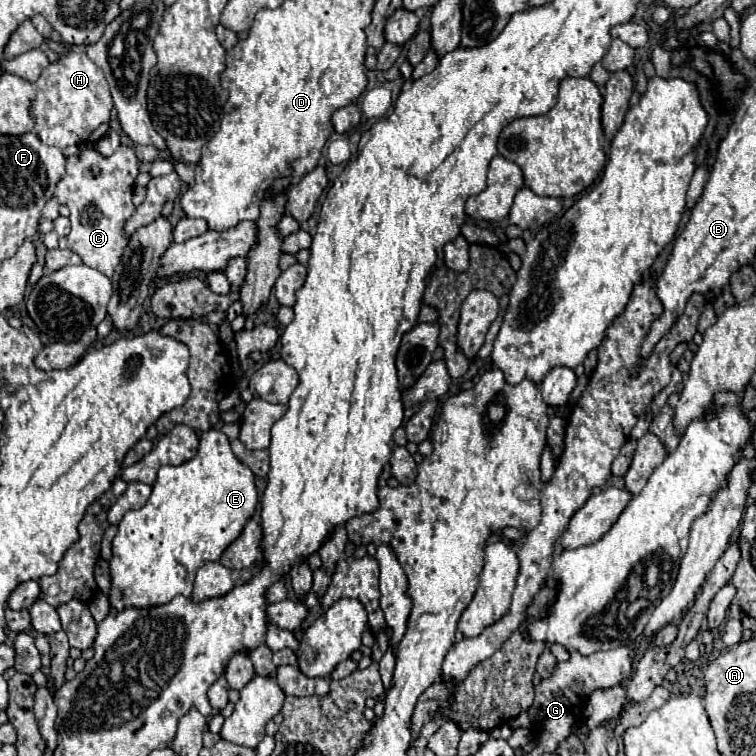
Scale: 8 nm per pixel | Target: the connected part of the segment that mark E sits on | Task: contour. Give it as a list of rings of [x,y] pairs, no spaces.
[[[220,429],[202,433],[196,455],[176,467],[160,467],[158,479],[152,485],[152,495],[142,509],[128,511],[118,525],[118,533],[112,541],[112,589],[108,593],[110,607],[124,609],[126,605],[150,607],[168,603],[174,595],[192,595],[194,575],[206,561],[218,561],[222,551],[238,539],[246,521],[254,515],[258,505],[256,477],[248,465],[234,457],[228,437]]]

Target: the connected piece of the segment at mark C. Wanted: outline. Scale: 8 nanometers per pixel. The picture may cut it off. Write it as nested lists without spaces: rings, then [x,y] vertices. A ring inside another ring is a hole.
[[[120,145],[110,157],[102,157],[96,149],[86,149],[84,153],[66,159],[66,173],[56,183],[54,195],[70,209],[72,231],[66,237],[68,249],[78,253],[84,265],[94,267],[108,277],[114,273],[130,241],[124,225],[136,209],[132,203],[132,187],[138,175],[138,165],[140,161],[136,159],[136,153],[126,145]]]

